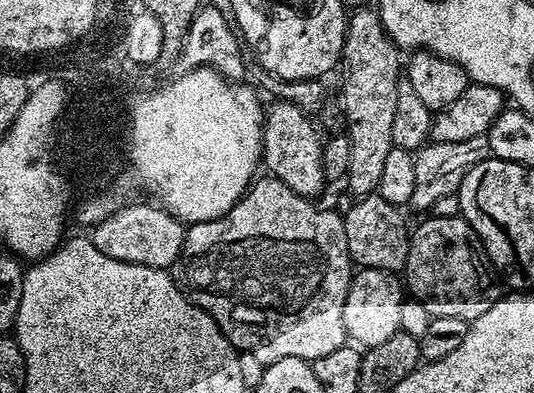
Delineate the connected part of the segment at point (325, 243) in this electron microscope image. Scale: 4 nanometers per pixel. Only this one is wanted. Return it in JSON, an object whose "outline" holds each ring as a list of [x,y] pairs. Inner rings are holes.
{"outline":[[[262,176],[225,216],[191,225],[185,231],[184,245],[174,265],[174,279],[185,298],[211,316],[240,352],[254,354],[265,366],[282,358],[311,362],[346,344],[342,306],[354,265],[344,237],[344,217],[339,211],[315,208],[309,197],[294,194],[275,176]]]}

